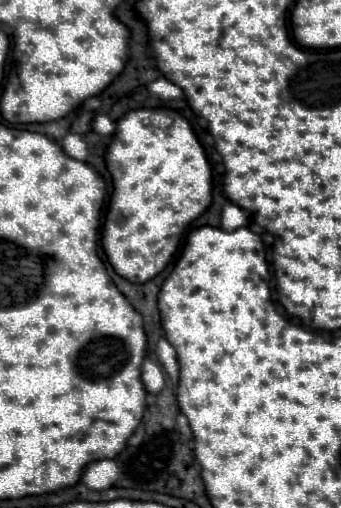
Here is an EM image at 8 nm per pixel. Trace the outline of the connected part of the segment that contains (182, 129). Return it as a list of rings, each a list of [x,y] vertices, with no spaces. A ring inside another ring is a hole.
[[[140,108],[122,116],[106,152],[114,192],[106,212],[102,248],[114,270],[138,284],[166,268],[180,244],[182,230],[212,202],[212,166],[192,124],[182,114],[174,114],[172,126],[160,130],[150,124],[150,112]]]

